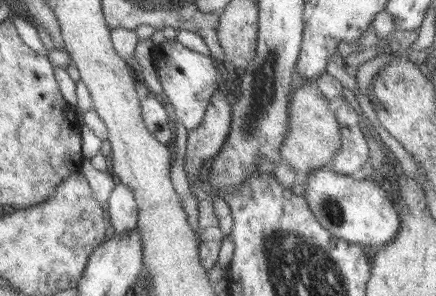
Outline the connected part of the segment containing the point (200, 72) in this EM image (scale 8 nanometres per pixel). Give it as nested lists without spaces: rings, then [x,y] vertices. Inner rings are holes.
[[[166,39],[152,52],[165,99],[174,108],[177,120],[186,130],[199,128],[212,95],[221,89],[220,72],[211,56],[184,47],[177,39]]]

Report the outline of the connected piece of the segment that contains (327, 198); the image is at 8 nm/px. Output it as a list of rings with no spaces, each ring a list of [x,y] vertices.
[[[329,166],[320,167],[306,177],[303,195],[316,220],[342,240],[378,250],[398,234],[400,218],[392,197],[370,178],[338,174]]]

